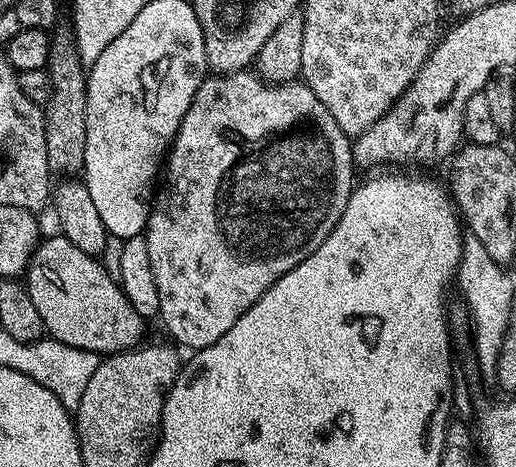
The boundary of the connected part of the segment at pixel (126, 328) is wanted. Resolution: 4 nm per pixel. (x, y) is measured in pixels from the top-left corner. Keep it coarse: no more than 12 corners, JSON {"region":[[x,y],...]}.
{"region":[[55,234],[24,283],[45,335],[99,354],[147,321],[103,261]]}

